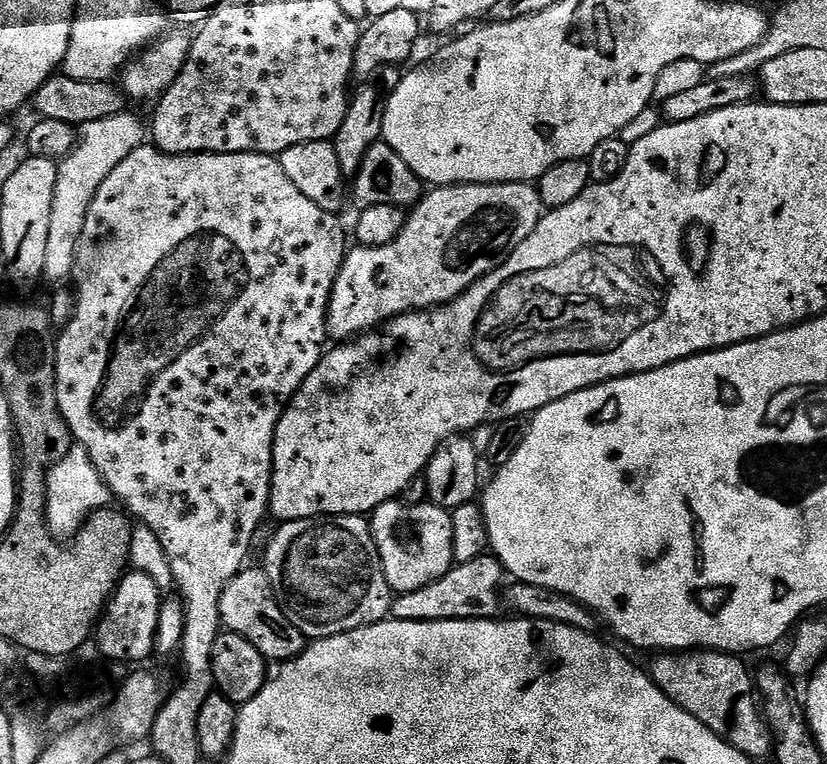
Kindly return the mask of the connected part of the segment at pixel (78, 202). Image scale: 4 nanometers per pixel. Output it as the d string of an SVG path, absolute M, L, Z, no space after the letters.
M125 110L113 116L98 118L98 122L86 122L78 132L78 143L67 157L59 161L58 182L54 186L54 206L50 210L50 235L46 246L46 266L44 267L44 280L53 286L63 285L63 280L71 281L76 270L76 255L82 238L82 230L86 226L86 214L90 214L90 206L98 188L110 178L114 168L126 162L134 150L138 150L146 143L146 124L136 116L131 116L131 111Z

